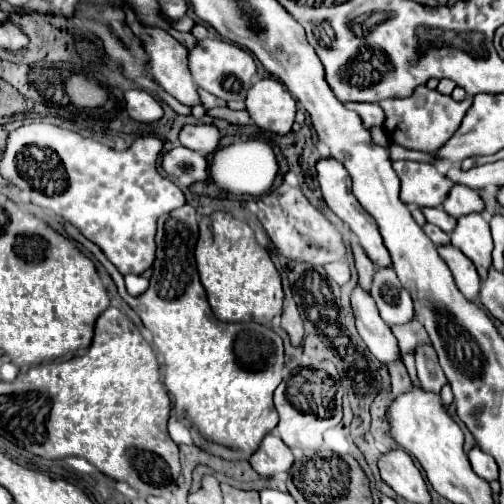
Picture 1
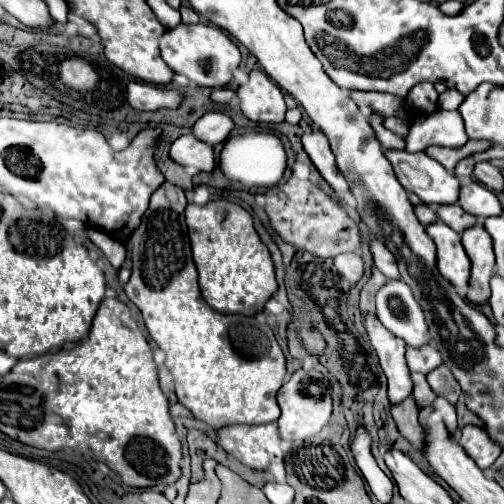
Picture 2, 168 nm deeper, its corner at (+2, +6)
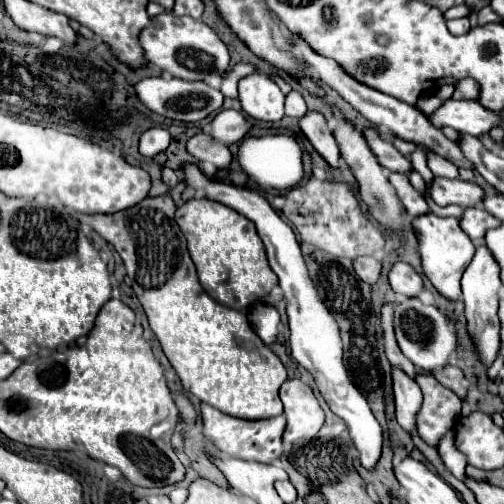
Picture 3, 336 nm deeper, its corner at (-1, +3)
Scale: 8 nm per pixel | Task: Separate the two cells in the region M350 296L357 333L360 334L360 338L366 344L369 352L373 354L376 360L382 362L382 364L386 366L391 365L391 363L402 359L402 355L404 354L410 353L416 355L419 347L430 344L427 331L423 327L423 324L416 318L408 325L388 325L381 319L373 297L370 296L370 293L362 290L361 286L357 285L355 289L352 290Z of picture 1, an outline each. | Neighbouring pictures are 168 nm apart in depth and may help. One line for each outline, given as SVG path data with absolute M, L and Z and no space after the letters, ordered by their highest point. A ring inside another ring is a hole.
M357 285L350 296L357 333L360 334L369 352L386 366L402 359L398 340L390 325L381 319L376 302L370 293Z
M416 318L408 325L390 325L390 327L398 340L402 355L408 353L416 355L419 347L430 344L427 331Z

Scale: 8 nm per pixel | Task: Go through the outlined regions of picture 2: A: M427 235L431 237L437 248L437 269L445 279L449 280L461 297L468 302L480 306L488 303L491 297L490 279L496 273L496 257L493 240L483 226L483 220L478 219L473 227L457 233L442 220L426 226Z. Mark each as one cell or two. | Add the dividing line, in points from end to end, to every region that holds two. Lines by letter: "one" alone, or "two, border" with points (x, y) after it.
A: two, border (460, 233), (461, 245), (470, 262), (466, 296)

